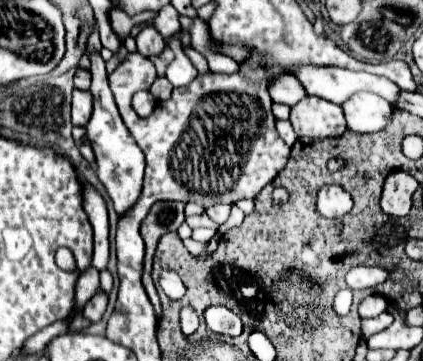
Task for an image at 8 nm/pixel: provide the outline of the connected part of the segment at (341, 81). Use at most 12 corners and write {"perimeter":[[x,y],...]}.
{"perimeter":[[301,66],[295,78],[309,96],[345,104],[373,92],[395,104],[389,78],[345,68]]}

